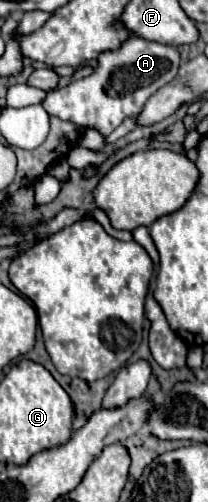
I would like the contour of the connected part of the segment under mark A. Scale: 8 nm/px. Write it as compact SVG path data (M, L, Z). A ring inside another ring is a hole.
M127 38L121 42L117 50L107 50L97 56L97 66L93 72L57 92L49 92L47 98L43 100L43 108L47 110L49 116L57 116L61 120L73 122L79 128L93 128L101 132L103 136L111 134L125 118L135 116L141 112L145 100L155 94L161 86L165 86L173 76L177 74L179 68L179 52L175 46L167 44L157 44L157 42L147 42L147 40L137 40L137 38ZM113 70L123 72L123 88L127 92L119 92L119 96L107 96L105 86L109 82L109 76Z

